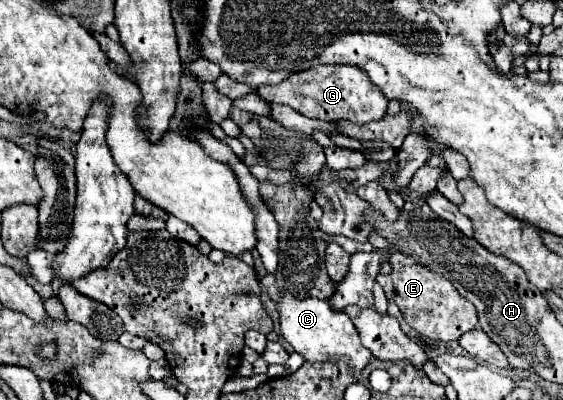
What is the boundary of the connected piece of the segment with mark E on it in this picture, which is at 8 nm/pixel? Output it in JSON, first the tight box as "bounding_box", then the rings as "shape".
{"bounding_box":[376,252,478,342],"shape":[[[394,252],[390,256],[390,266],[392,266],[392,272],[388,276],[380,274],[376,280],[384,288],[386,298],[396,302],[396,306],[404,314],[404,320],[416,332],[432,340],[450,342],[450,340],[458,340],[464,332],[478,326],[474,304],[470,304],[470,300],[460,296],[458,290],[448,280],[420,266],[412,258],[406,258],[400,252]]]}

